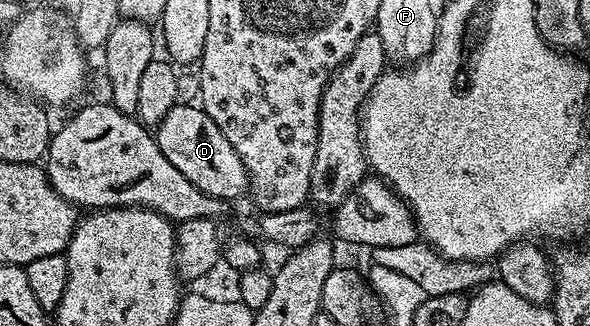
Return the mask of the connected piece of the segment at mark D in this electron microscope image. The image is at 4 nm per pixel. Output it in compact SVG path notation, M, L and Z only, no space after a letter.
M177 103L170 111L166 111L166 119L162 119L160 124L155 126L154 136L162 155L166 155L166 159L170 159L170 163L174 163L174 167L178 167L178 171L182 171L182 175L186 175L186 179L190 179L190 183L198 187L198 191L229 203L235 202L235 197L240 197L243 193L245 196L249 192L248 172L238 151L230 147L226 135L218 131L218 123L214 123L214 119L210 119L210 115L206 115L206 111L199 104Z

